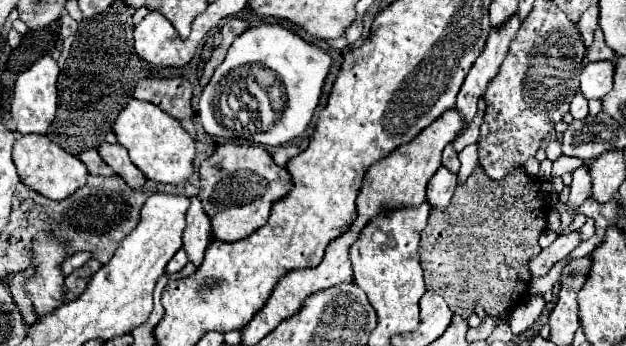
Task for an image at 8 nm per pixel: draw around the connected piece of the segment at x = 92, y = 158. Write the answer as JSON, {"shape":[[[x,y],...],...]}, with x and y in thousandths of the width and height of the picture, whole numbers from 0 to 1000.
{"shape":[[[150,428],[131,439],[125,457],[128,457],[131,468],[137,468],[137,486],[144,491],[144,503],[160,503],[160,509],[179,509],[179,503],[182,503],[179,486],[163,468],[157,434],[150,434]]]}

